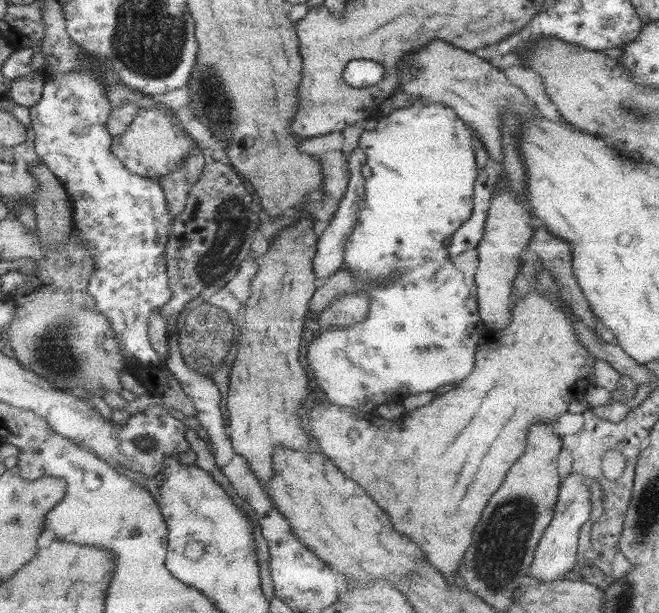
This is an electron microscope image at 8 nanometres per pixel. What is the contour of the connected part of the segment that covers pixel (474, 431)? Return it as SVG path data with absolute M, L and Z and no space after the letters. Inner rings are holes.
M542 268L533 272L533 275L536 283L540 284L540 290L528 290L528 293L523 298L517 299L508 326L500 331L495 331L495 338L491 338L489 342L476 347L477 364L473 365L473 372L467 377L467 380L438 392L435 398L429 402L429 406L413 409L411 413L405 412L395 422L381 420L379 416L369 414L368 410L334 404L328 399L318 400L319 402L311 400L304 412L304 415L309 420L309 432L313 438L315 448L329 457L347 476L353 476L353 480L357 480L369 492L369 496L373 496L381 504L381 508L385 508L385 512L389 512L389 516L393 516L393 524L397 524L397 530L401 534L413 536L413 540L417 540L417 544L421 544L421 550L425 552L425 556L429 556L429 562L435 568L441 568L441 572L445 572L450 585L460 582L459 566L463 562L463 556L467 552L469 542L473 542L473 526L477 524L477 520L481 516L481 510L485 508L489 496L497 488L501 487L500 484L503 482L508 468L516 462L519 456L524 454L525 444L528 443L528 426L541 421L553 423L561 414L567 411L570 401L583 398L586 388L592 382L592 366L597 361L586 351L586 348L574 335L572 320L577 316L574 316L568 306L558 298L558 288L548 270ZM545 293L549 293L550 298L545 298Z

